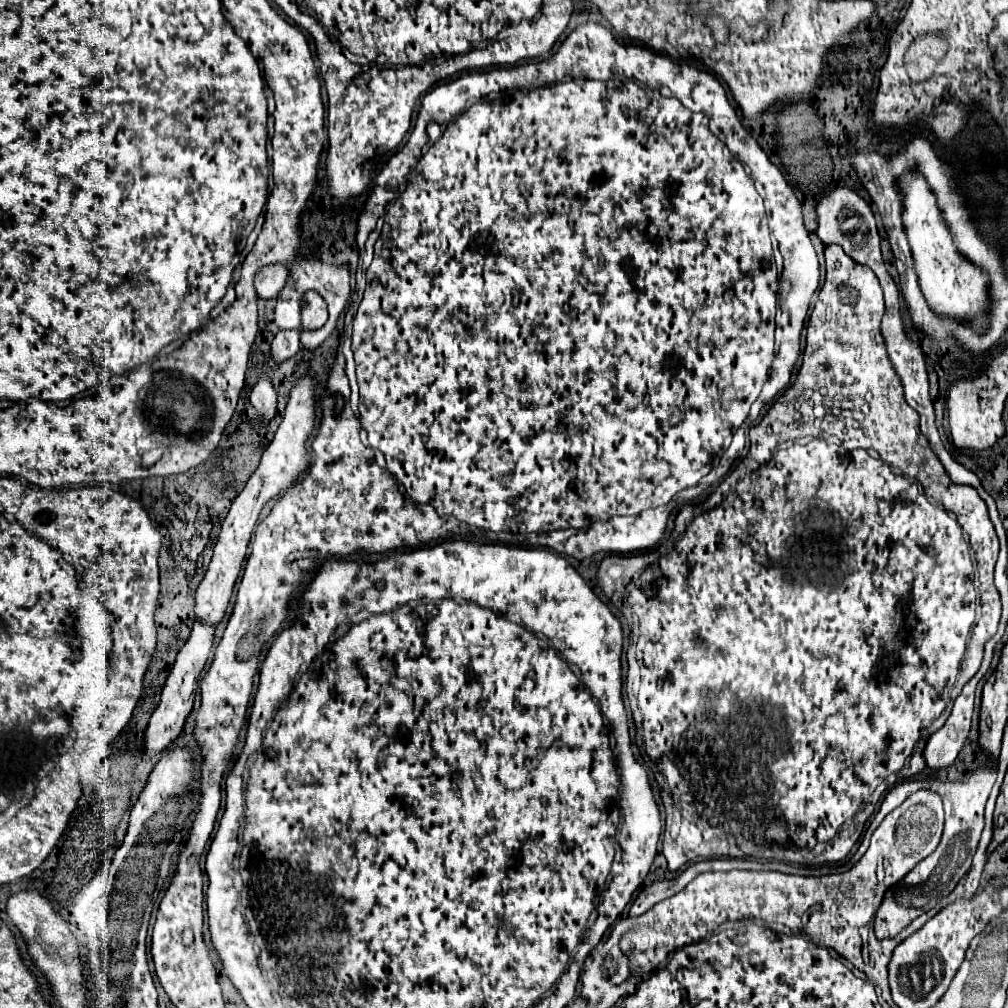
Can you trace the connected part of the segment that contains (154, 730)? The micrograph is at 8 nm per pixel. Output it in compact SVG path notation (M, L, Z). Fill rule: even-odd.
M195 623L189 641L183 645L183 649L177 655L177 661L173 663L173 669L165 681L165 689L161 691L161 701L157 705L157 709L153 711L149 725L145 729L145 755L147 757L157 757L163 751L167 751L175 739L181 735L185 719L189 717L191 709L193 709L193 701L195 701L195 693L199 689L199 675L207 663L211 645L213 645L213 625L205 625L205 623Z

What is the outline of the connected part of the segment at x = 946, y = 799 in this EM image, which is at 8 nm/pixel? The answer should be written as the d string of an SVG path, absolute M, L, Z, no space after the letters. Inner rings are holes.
M981 761L973 771L967 773L965 781L919 781L919 789L931 789L941 795L945 807L945 831L935 853L917 863L917 867L905 879L901 879L901 883L897 883L885 893L885 899L875 915L877 939L893 939L895 935L899 935L915 917L923 915L941 899L945 899L955 889L959 879L969 871L971 857L975 855L975 847L983 831L983 809L995 783L995 777L995 767L989 761Z

